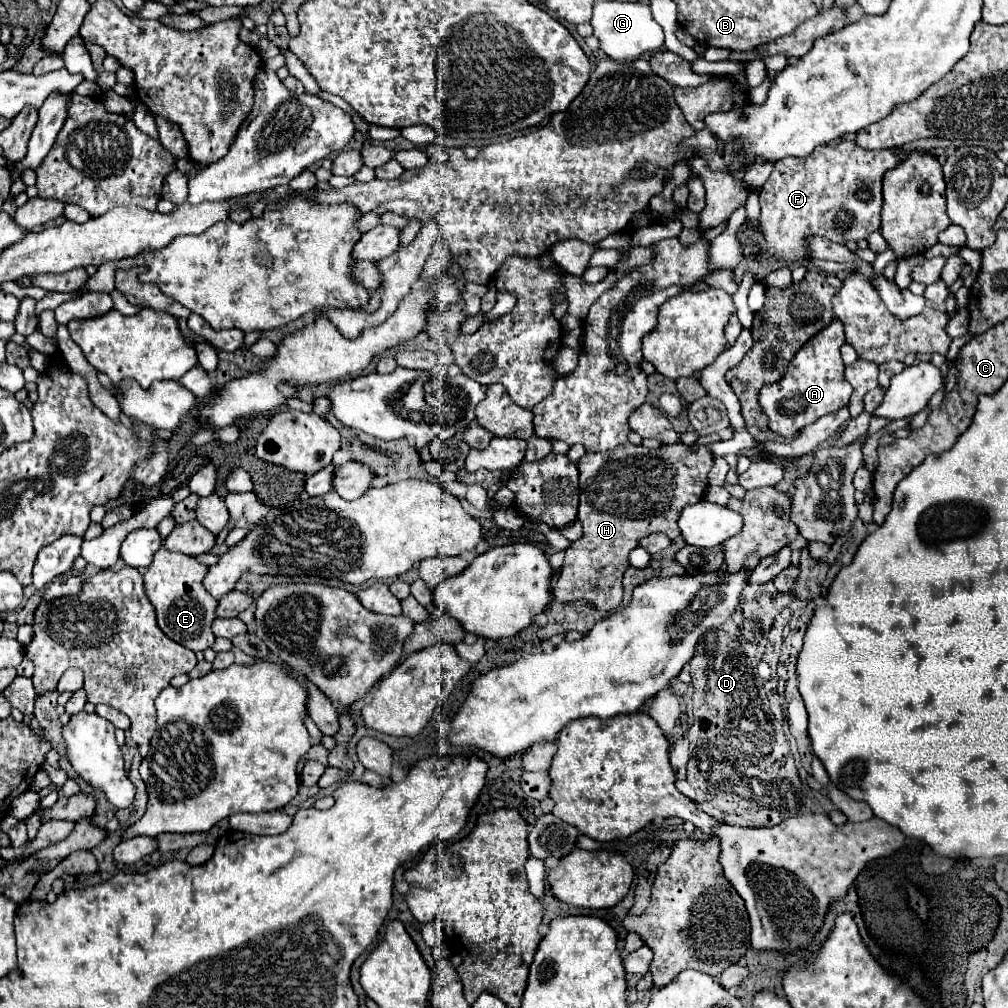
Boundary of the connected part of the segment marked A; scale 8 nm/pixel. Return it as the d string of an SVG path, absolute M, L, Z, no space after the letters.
M835 318L827 328L811 336L811 340L803 344L803 348L799 348L799 352L789 362L787 372L783 374L779 382L763 386L759 390L759 406L769 418L771 432L779 436L793 436L803 426L819 420L825 414L837 412L839 408L849 404L853 388L845 380L845 374L843 374L845 364L839 354L839 348L843 342L845 342L843 324L841 320Z

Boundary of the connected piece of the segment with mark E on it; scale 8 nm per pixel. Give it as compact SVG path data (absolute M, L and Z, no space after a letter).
M161 548L155 554L155 560L145 570L145 592L155 606L157 624L165 636L175 640L177 644L199 652L211 648L215 636L211 632L211 624L215 620L215 604L217 600L203 588L203 578L207 574L207 566L197 562L191 556L169 552Z

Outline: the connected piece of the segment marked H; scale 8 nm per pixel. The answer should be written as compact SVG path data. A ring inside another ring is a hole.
M631 442L615 448L615 452L597 452L585 454L577 462L579 468L579 488L581 488L581 504L579 504L579 522L583 524L583 538L573 542L565 550L565 562L561 572L553 584L553 596L559 602L575 602L585 600L599 610L615 610L621 606L623 598L623 572L629 568L629 552L639 544L639 540L647 534L661 532L669 540L677 540L681 530L677 526L677 518L681 510L689 504L697 504L703 500L703 490L707 488L707 474L713 466L713 452L709 448L699 448L691 452L685 444L661 446L657 450L649 450L645 446L633 446Z

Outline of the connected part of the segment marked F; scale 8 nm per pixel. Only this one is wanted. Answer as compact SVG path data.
M843 140L837 146L821 144L811 154L803 158L787 156L779 160L769 176L769 180L763 184L759 192L761 202L761 228L763 234L753 230L751 224L745 224L739 232L739 240L743 240L743 232L751 232L751 236L759 236L759 244L763 244L763 256L773 256L777 260L787 262L805 262L809 258L807 244L803 244L803 236L811 232L811 236L827 236L829 240L835 240L839 244L845 244L847 240L863 240L871 232L879 230L881 226L881 180L883 174L891 168L895 168L903 158L895 154L893 150L865 150L857 146L855 140Z

